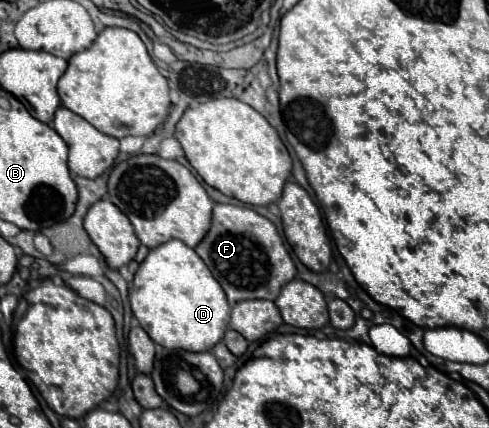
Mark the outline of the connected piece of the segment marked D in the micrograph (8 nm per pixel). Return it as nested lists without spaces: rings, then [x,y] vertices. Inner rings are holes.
[[[171,239],[149,251],[147,259],[139,265],[135,273],[129,299],[131,299],[131,311],[137,317],[139,325],[147,331],[147,335],[157,345],[167,347],[167,349],[183,349],[191,353],[211,351],[223,339],[225,327],[229,323],[231,309],[229,309],[227,297],[223,295],[223,289],[219,287],[209,267],[203,263],[203,259],[179,239]]]

